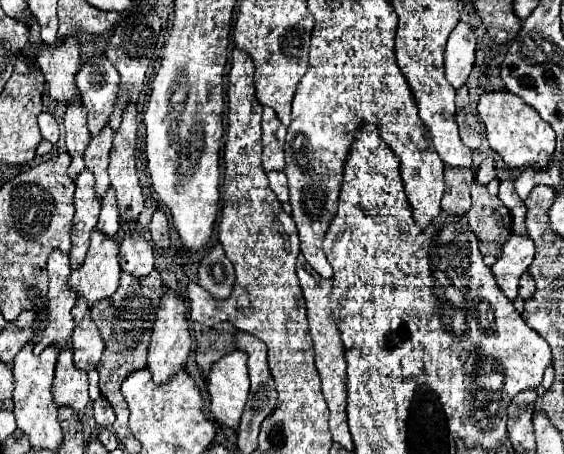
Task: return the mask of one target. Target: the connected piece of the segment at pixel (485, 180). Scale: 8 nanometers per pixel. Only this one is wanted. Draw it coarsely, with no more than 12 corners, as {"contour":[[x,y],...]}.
{"contour":[[483,160],[475,180],[485,186],[495,178],[495,160]]}

